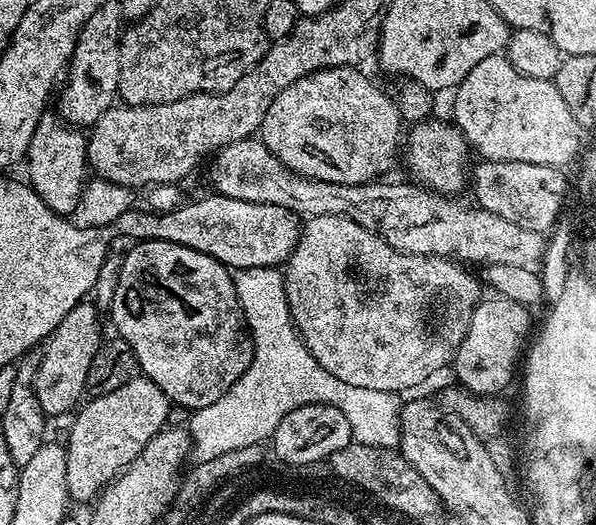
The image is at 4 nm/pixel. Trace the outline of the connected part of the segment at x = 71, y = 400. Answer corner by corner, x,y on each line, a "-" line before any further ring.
92,302
77,303
44,344
41,364
33,378
33,392
46,416
67,414
82,402
81,394
85,395
87,391
87,369
103,340
99,316
101,315

